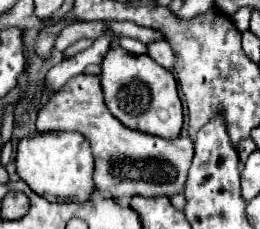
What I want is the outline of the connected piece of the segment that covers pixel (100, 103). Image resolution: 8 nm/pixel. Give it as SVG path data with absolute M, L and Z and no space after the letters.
M78 74L70 78L38 112L36 128L40 132L80 132L88 138L92 154L96 160L94 182L100 192L110 192L116 198L132 196L172 196L184 190L188 178L192 140L178 136L164 140L160 136L150 136L138 130L126 128L116 120L110 110L104 106L104 96L100 88L100 78L90 74Z

